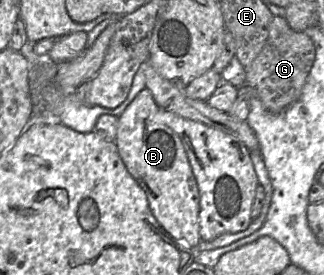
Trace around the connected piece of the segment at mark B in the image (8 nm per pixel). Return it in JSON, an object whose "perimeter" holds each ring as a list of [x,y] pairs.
{"perimeter":[[[147,89],[141,90],[118,117],[117,134],[114,142],[128,172],[144,190],[152,214],[160,226],[172,238],[195,248],[202,240],[199,233],[199,191],[184,146],[178,135],[158,120],[161,109]]]}

